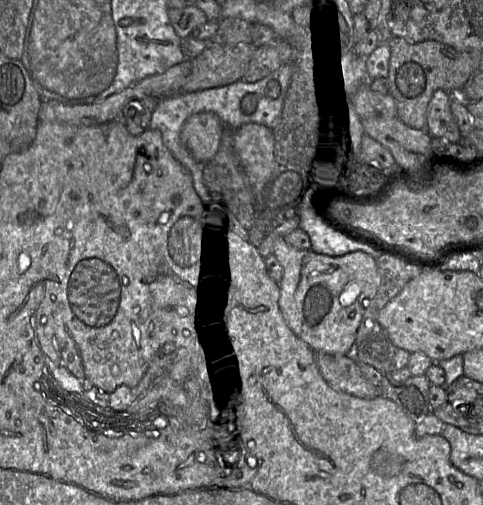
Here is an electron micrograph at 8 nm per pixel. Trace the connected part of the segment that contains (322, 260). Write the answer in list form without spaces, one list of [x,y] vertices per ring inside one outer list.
[[[284,237],[275,239],[273,255],[283,267],[283,278],[279,283],[279,308],[288,326],[315,352],[346,355],[355,342],[366,304],[380,286],[376,259],[360,250],[342,256],[329,256],[311,249],[298,249],[288,244]]]

